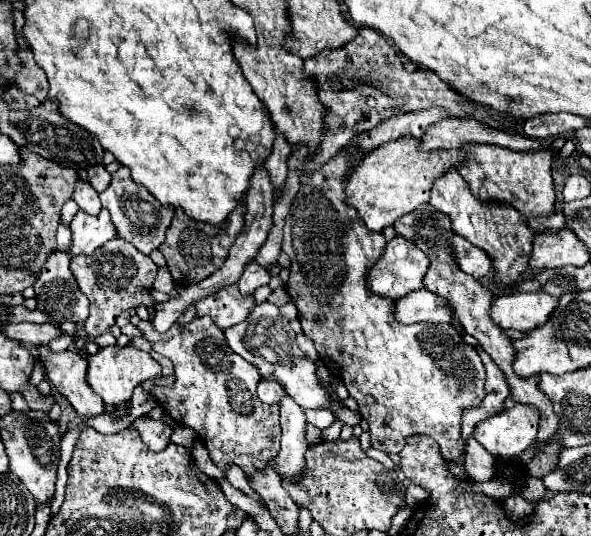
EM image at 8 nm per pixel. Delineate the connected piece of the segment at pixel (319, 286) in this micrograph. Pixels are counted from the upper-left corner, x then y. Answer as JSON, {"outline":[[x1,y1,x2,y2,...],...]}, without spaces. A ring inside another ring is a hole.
{"outline":[[297,75,297,83,273,83,275,91,269,95,267,91,255,91,257,97,267,105,275,127,287,139,291,149,295,151,297,145,307,147,307,157,297,167,301,189,293,199,291,213,285,217,283,227,283,251,291,257,291,275,285,285,287,293,291,295,293,303,299,311,299,321,303,333,315,343,315,349,325,365,339,365,329,367,331,375,339,377,349,395,357,401,361,417,369,423,371,445,387,455,399,453,407,443,409,435,423,433,435,439,439,445,441,455,447,461,463,463,463,439,461,439,461,413,467,407,481,405,485,397,485,369,481,363,479,353,463,343,463,337,453,325,431,325,431,323,417,323,417,325,403,325,395,321,395,301,379,297,371,293,365,285,369,267,385,253,387,241,379,233,371,233,365,229,361,217,353,207,345,203,345,181,351,167,351,157,345,151,333,155,325,165,319,169,307,171,307,163,315,155,321,145,323,137,323,119,327,109,321,105,317,97,315,77,311,75]]}

